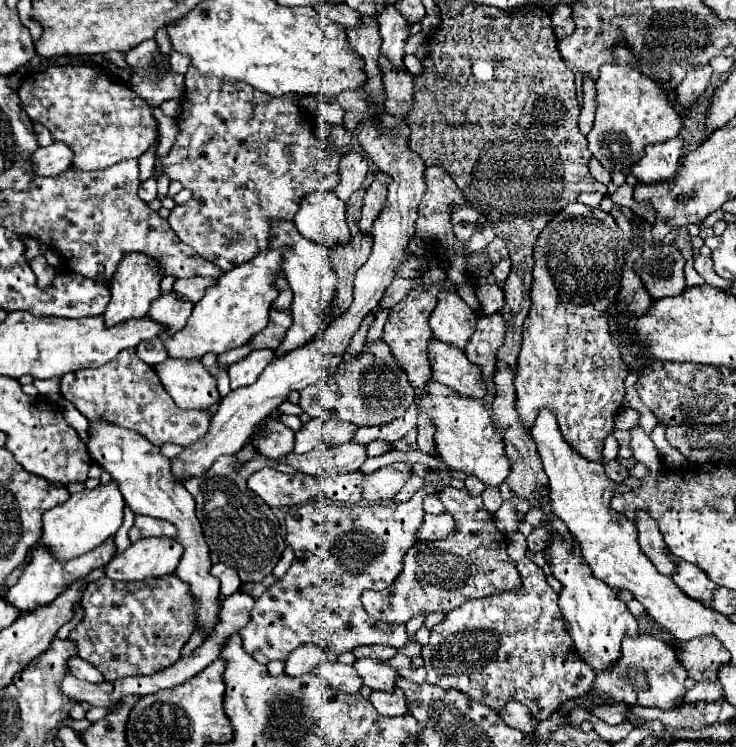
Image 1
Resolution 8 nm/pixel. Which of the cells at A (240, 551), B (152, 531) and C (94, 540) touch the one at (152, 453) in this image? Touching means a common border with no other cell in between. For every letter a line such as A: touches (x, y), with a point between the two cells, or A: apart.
A: touches (196, 515)
B: touches (160, 520)
C: touches (119, 490)

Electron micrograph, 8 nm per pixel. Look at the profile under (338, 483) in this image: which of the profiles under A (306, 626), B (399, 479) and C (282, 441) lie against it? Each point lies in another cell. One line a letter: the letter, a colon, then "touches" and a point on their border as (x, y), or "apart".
A: touches (339, 504)
B: touches (361, 488)
C: apart

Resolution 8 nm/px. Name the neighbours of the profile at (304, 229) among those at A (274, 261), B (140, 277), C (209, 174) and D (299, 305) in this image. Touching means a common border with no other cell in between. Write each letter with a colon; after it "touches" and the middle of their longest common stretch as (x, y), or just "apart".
A: apart
B: apart
C: touches (306, 195)
D: touches (307, 237)

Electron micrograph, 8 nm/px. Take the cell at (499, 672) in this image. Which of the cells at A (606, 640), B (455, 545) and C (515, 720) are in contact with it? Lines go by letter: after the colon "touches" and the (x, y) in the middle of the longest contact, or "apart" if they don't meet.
A: touches (571, 637)
B: touches (494, 594)
C: touches (523, 704)

